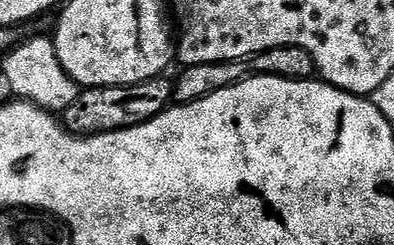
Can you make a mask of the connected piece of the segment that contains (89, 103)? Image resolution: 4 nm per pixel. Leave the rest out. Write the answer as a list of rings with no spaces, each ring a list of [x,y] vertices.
[[[166,75],[129,86],[83,88],[77,102],[61,113],[61,123],[68,132],[77,136],[96,136],[102,132],[116,132],[149,122],[166,112],[173,100],[173,84]]]

